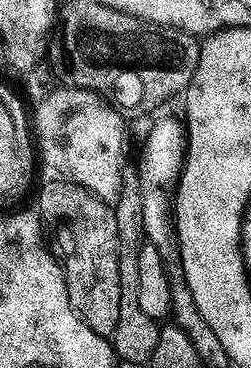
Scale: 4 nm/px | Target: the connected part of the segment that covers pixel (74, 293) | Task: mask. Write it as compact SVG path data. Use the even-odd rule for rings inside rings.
M66 179L54 180L40 187L37 212L50 228L51 225L55 228L69 303L79 318L97 331L97 335L110 338L117 327L117 310L121 307L119 240L114 208L85 187Z

